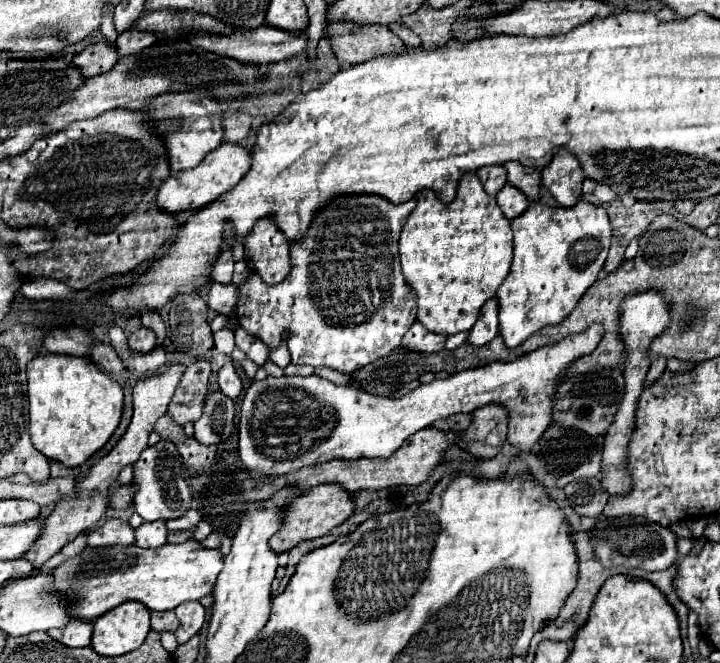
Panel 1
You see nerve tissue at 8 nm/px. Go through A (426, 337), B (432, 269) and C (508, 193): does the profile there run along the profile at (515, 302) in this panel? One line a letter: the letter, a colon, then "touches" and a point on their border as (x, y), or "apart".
A: apart
B: touches (511, 258)
C: touches (521, 213)

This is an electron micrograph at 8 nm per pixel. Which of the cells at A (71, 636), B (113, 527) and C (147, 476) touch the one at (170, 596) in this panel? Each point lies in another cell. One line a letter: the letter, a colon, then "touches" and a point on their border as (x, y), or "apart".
A: touches (83, 620)
B: touches (111, 545)
C: apart

